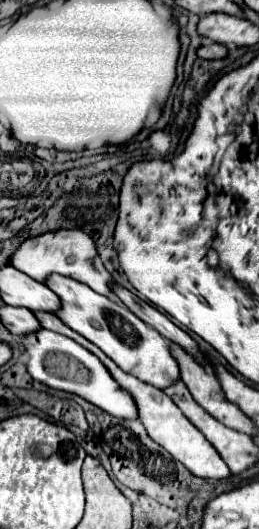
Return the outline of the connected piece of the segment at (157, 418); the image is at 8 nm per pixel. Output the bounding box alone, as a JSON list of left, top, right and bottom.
[34,311,230,479]

